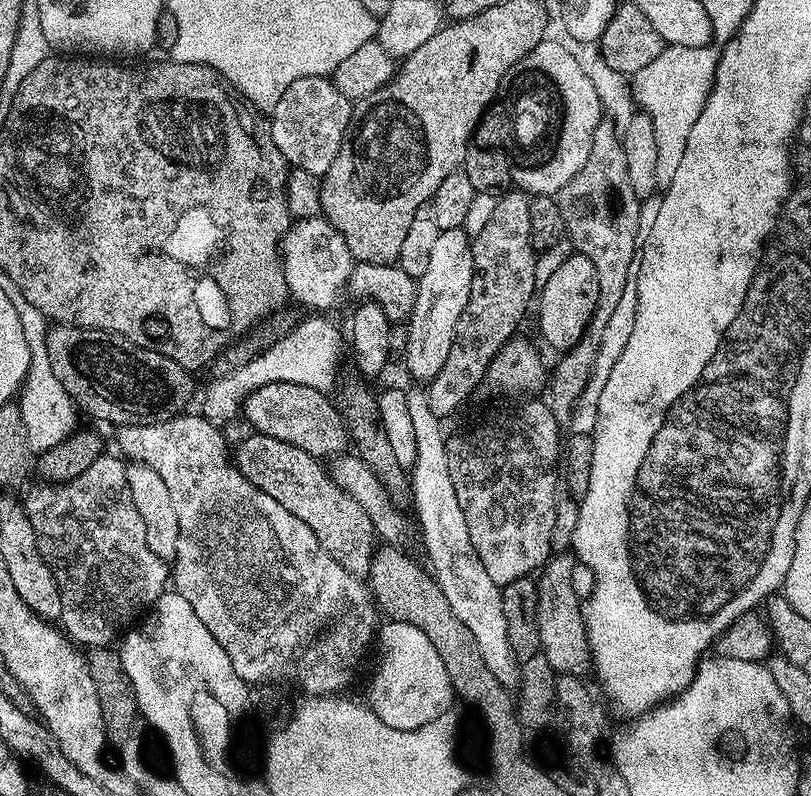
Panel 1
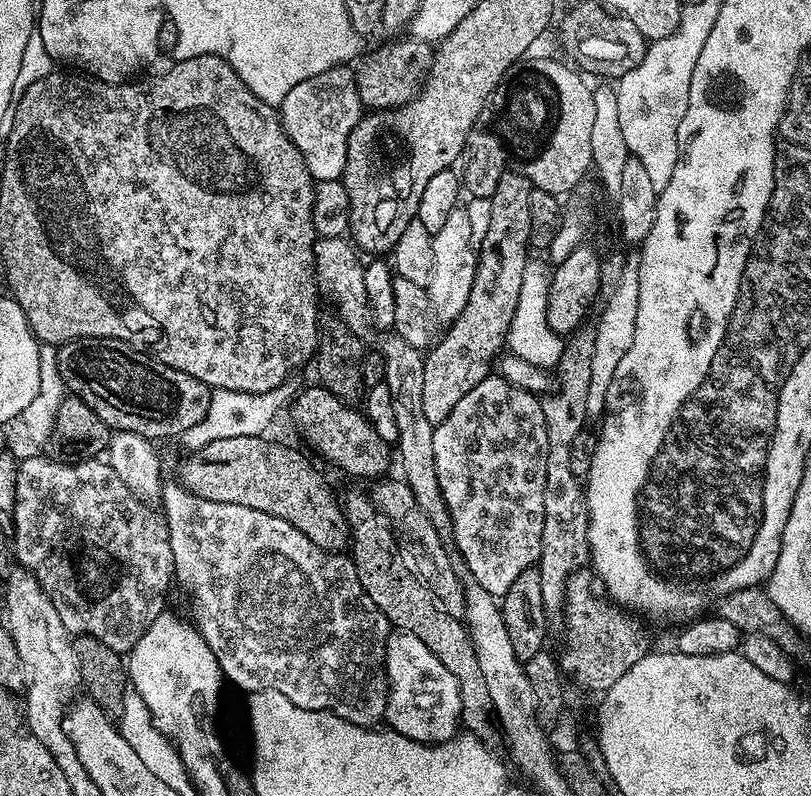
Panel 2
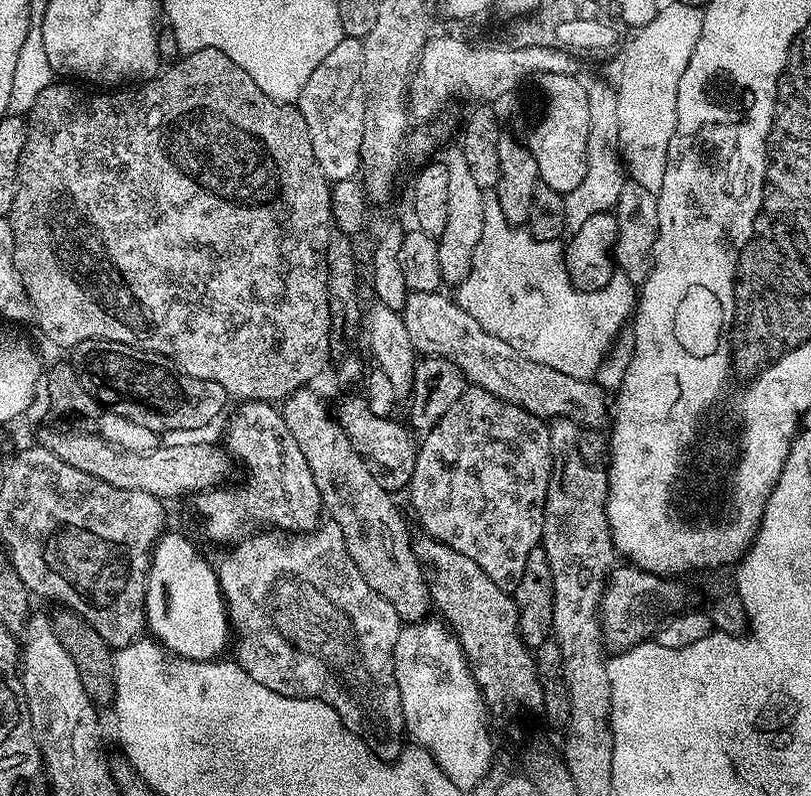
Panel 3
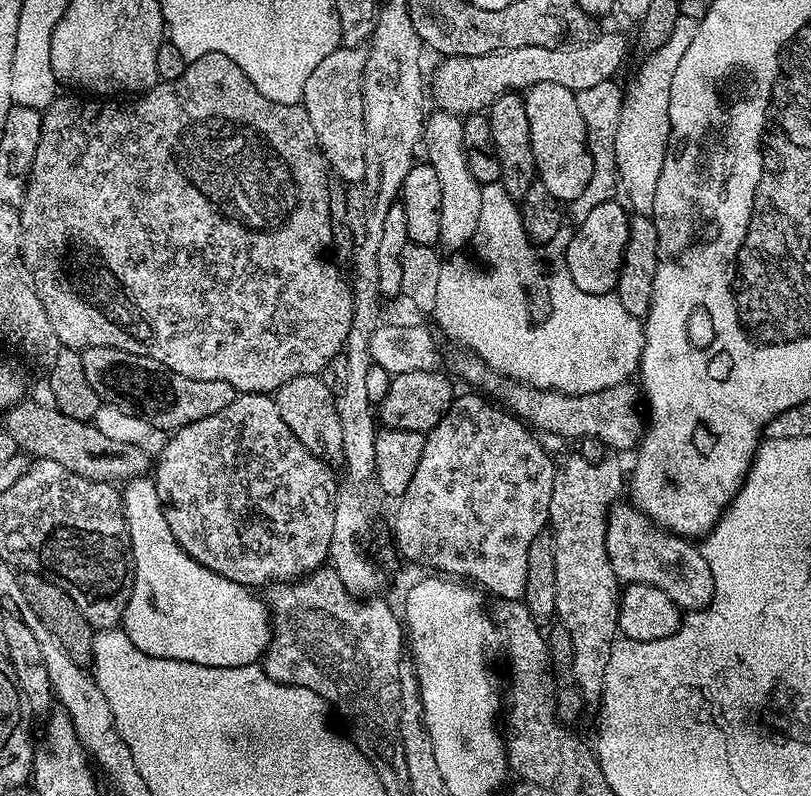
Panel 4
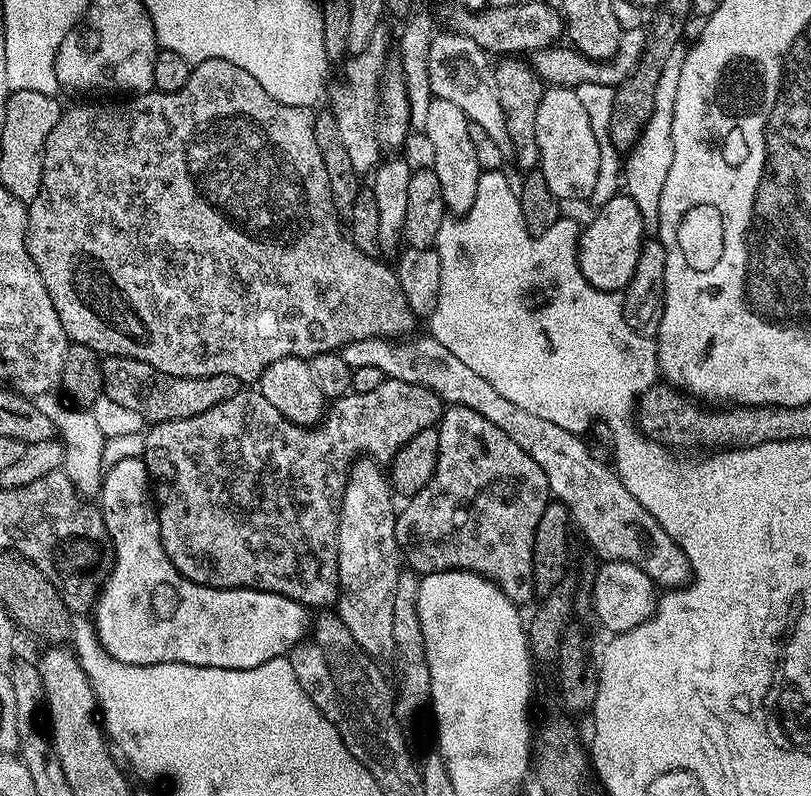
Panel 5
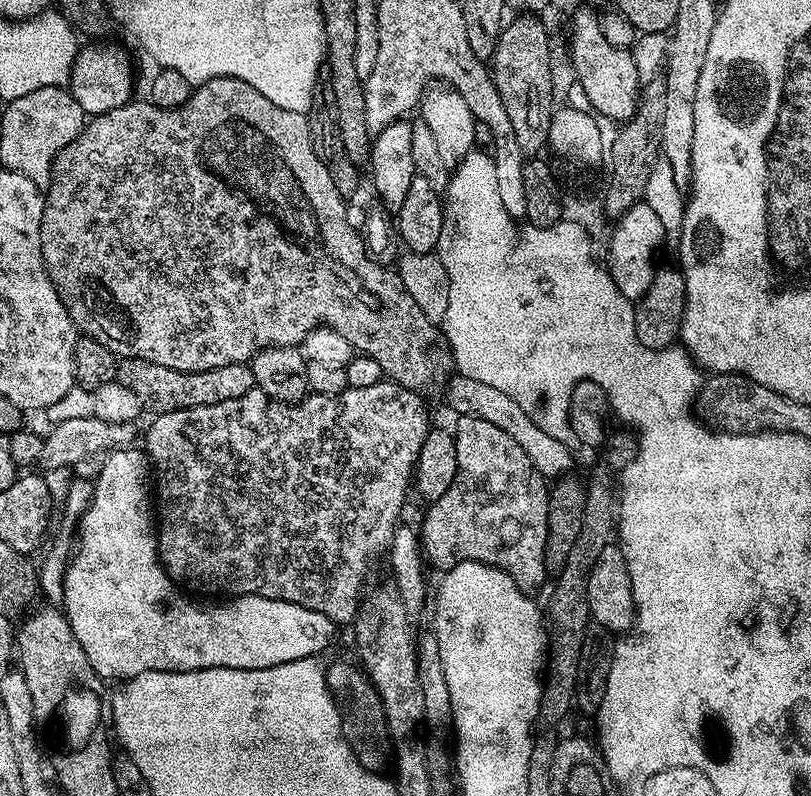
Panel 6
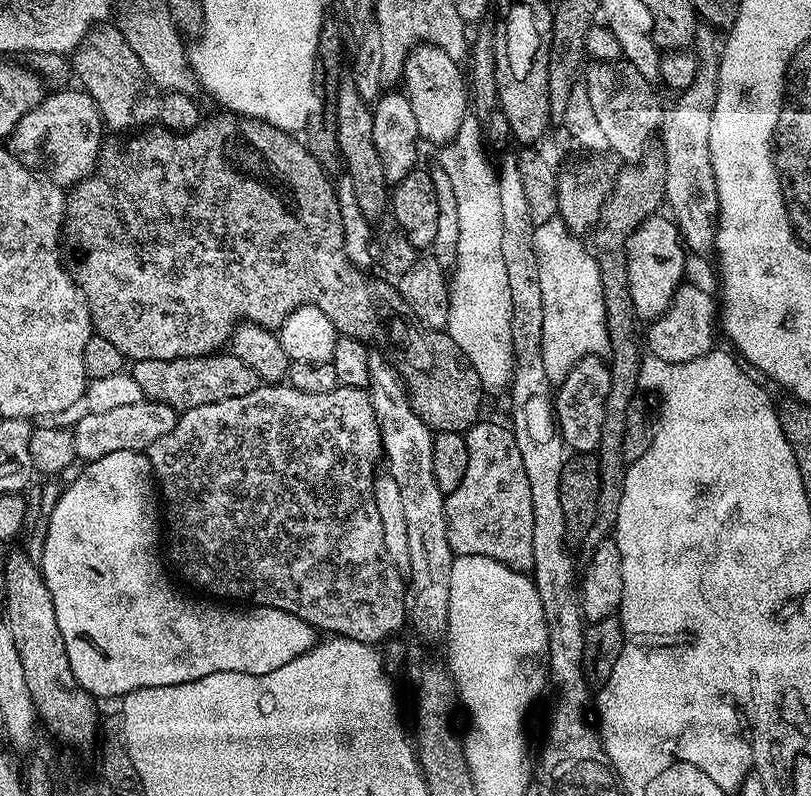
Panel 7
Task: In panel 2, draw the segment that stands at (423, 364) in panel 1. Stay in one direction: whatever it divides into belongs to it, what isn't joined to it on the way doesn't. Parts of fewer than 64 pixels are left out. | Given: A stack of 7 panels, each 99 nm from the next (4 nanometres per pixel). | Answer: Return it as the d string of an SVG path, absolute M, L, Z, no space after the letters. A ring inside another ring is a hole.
M458 206L454 210L450 210L450 218L446 218L445 224L442 225L442 230L432 233L432 241L434 242L434 275L430 277L427 290L428 297L432 303L432 311L437 321L451 322L455 320L458 314L462 314L462 310L470 298L470 286L474 286L476 258L478 255L474 236L472 240L472 231L474 231L474 225L471 212L468 211L467 207Z

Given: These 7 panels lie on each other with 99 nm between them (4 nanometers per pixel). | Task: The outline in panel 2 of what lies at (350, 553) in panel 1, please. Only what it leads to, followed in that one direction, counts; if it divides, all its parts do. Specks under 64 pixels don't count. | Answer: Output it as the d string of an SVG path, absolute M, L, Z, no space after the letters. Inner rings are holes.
M264 436L223 438L210 445L204 445L196 451L189 451L188 457L180 464L179 483L187 492L193 492L198 498L210 502L234 502L242 506L250 506L254 510L262 510L266 514L274 514L286 522L290 522L306 538L310 538L318 547L327 552L343 553L350 544L348 523L344 517L344 509L338 503L338 496L332 493L324 476L303 456L292 448L283 448L280 444L271 444Z

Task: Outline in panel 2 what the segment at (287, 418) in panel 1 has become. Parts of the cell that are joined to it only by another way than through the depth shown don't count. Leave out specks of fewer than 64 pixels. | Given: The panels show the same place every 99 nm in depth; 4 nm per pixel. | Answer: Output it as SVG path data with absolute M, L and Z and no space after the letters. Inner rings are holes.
M321 386L308 388L292 400L292 424L296 432L317 452L325 456L330 463L349 472L352 476L372 476L380 478L388 468L390 445L374 430L367 416L359 407L351 408L347 399L340 399L330 390Z

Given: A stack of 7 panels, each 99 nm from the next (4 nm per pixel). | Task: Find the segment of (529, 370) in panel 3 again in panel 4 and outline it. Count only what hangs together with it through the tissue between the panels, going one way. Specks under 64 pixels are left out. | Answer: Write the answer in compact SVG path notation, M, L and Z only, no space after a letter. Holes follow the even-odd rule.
M471 358L460 364L460 372L472 384L477 384L489 397L495 398L507 411L517 415L533 429L544 434L555 434L561 438L573 436L593 436L598 438L609 449L633 449L642 432L642 412L636 409L638 388L635 383L625 382L601 392L582 392L565 394L547 388L533 388L527 382L513 382L499 372L492 371L483 360Z

